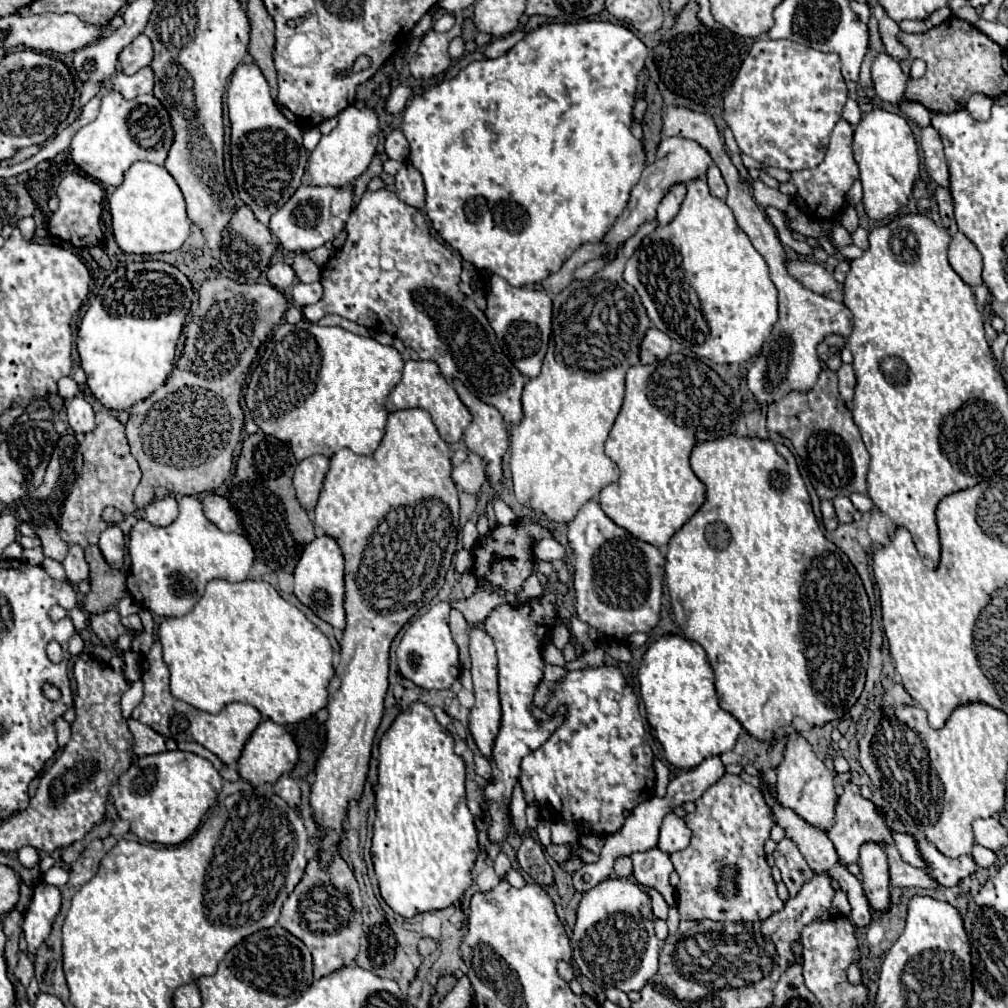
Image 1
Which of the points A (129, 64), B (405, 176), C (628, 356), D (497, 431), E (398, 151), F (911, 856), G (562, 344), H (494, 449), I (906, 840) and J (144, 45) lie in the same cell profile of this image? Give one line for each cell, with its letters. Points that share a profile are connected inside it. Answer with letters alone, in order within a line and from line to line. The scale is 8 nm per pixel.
A J
B
C G
D H
E
F I

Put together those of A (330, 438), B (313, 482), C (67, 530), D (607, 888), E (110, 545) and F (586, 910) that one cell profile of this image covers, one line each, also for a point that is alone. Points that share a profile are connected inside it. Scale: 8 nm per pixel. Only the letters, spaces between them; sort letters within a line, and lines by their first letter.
A
B
C
D F
E

